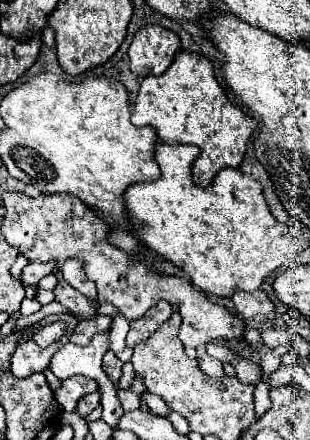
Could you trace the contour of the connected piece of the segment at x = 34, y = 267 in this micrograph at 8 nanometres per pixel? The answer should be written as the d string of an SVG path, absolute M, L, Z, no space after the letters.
M30 261L30 263L22 269L22 273L20 273L20 281L22 281L24 285L38 285L38 281L40 281L44 275L52 273L54 267L56 267L54 261L48 261L48 263Z

